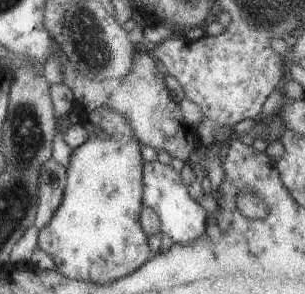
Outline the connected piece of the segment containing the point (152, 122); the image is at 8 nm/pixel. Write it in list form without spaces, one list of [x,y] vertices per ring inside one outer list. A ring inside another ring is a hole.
[[[59,47],[56,49],[60,51],[59,57],[62,63],[63,83],[70,88],[70,91],[72,91],[74,99],[76,101],[75,105],[80,107],[80,110],[82,111],[81,114],[86,115],[88,113],[92,113],[95,109],[98,109],[99,107],[106,107],[108,109],[111,109],[112,111],[118,112],[122,117],[124,117],[124,119],[128,122],[128,125],[132,128],[134,139],[139,143],[140,146],[150,146],[156,151],[166,151],[166,153],[168,153],[168,155],[170,155],[172,158],[176,157],[183,161],[188,161],[188,155],[190,155],[190,151],[192,151],[193,148],[200,148],[200,143],[197,139],[197,133],[193,132],[193,127],[188,122],[184,121],[181,109],[179,108],[178,104],[172,100],[172,97],[170,96],[170,93],[168,92],[168,89],[164,84],[164,76],[162,75],[162,73],[160,73],[160,71],[158,71],[158,65],[156,65],[154,59],[152,59],[150,55],[145,54],[144,52],[136,51],[136,53],[133,55],[133,70],[128,75],[125,75],[124,78],[119,80],[111,79],[99,82],[96,80],[87,80],[85,77],[82,77],[82,75],[75,71],[74,66],[71,65],[71,63],[62,53]]]

